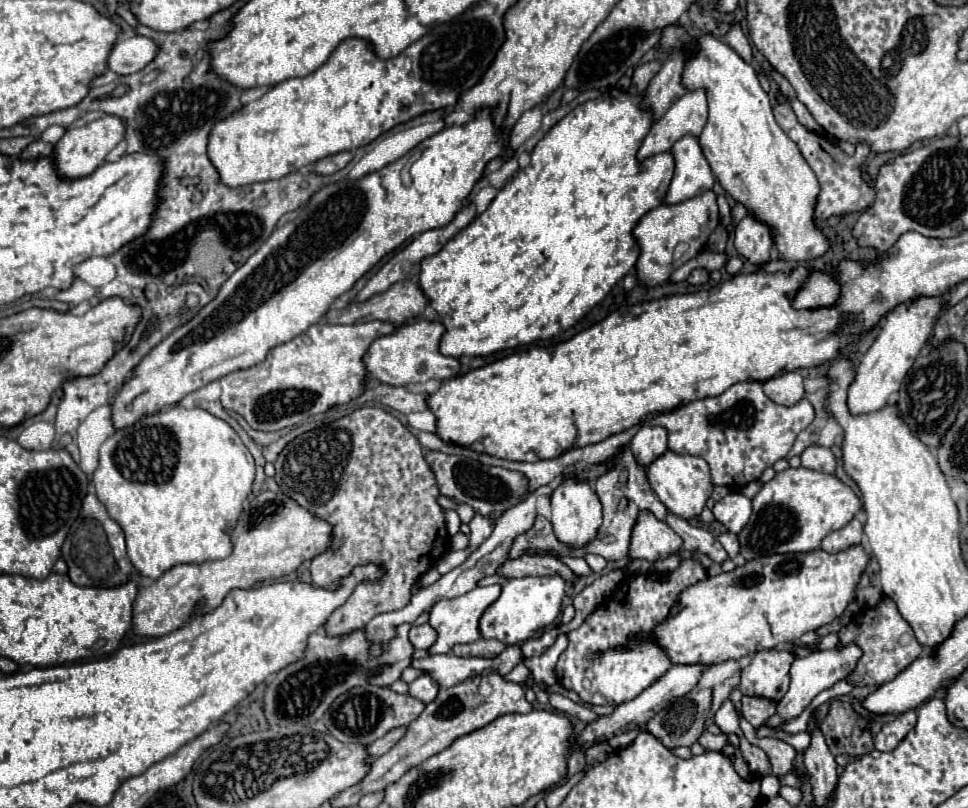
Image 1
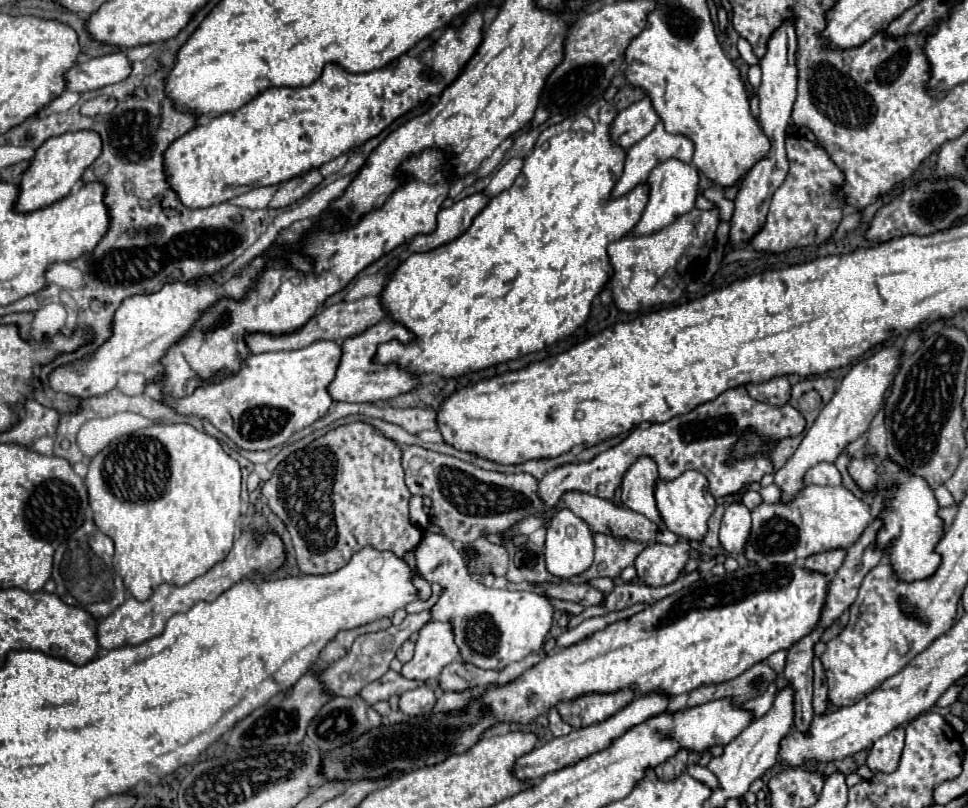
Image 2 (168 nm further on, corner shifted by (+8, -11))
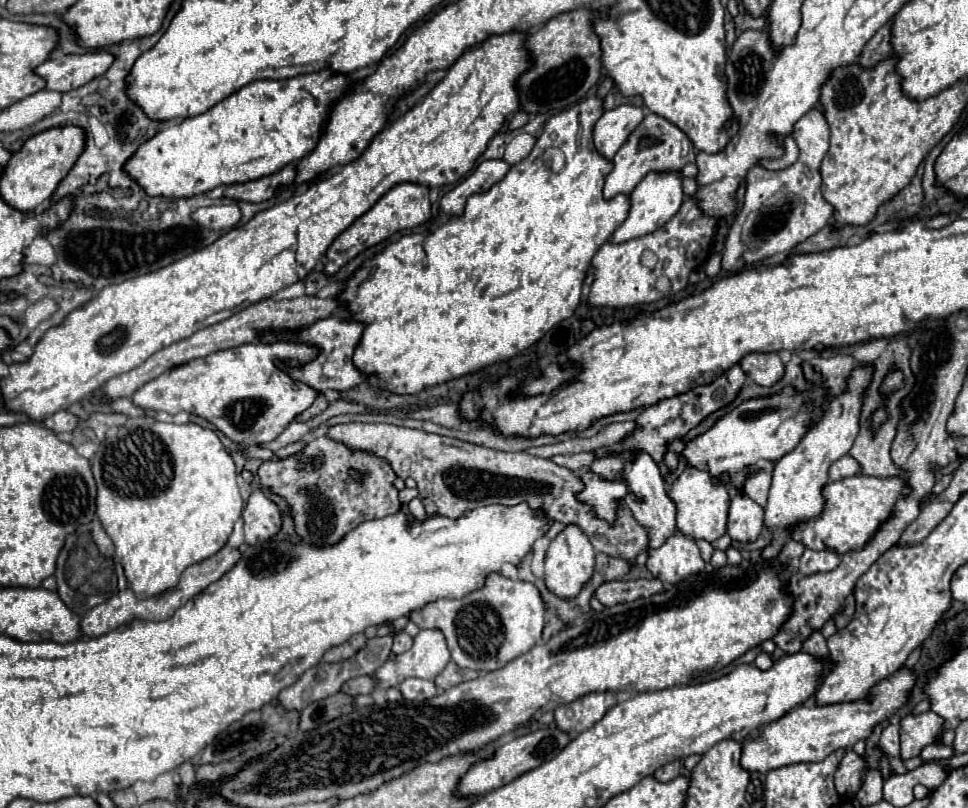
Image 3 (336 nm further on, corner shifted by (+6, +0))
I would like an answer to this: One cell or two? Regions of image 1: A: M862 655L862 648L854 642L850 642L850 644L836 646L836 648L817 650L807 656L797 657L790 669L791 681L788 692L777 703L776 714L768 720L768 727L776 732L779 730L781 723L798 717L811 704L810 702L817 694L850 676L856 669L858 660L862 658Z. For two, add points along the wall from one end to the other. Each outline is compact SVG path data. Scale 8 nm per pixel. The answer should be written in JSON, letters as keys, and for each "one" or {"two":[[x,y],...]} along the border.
{"A":"one"}

